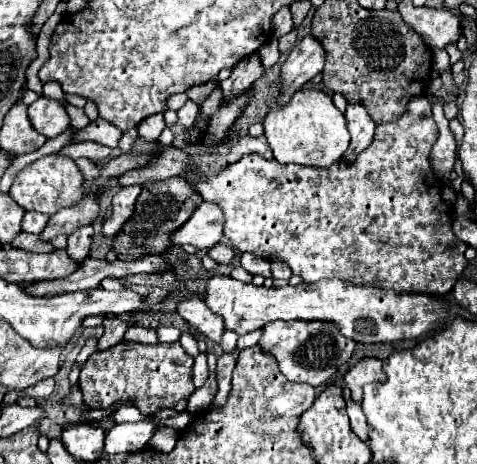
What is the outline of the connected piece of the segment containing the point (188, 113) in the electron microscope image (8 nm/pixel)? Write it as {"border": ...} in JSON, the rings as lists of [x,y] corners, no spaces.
{"border":[[[188,100],[186,106],[184,106],[182,110],[178,110],[178,122],[180,122],[184,128],[190,128],[190,126],[194,126],[194,120],[196,120],[198,112],[200,112],[200,108],[198,108],[192,100]]]}

